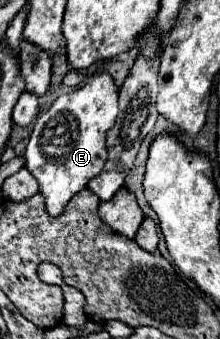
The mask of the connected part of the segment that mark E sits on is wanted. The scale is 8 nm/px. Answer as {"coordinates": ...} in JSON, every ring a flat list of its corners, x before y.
{"coordinates":[[103,71,91,75,87,83,73,93,59,95,51,107,39,115,25,149,25,167,39,181,39,191,45,197,49,215,59,215,69,199,81,191,89,179,101,173,107,159,105,133,115,125,117,113,115,81]]}

